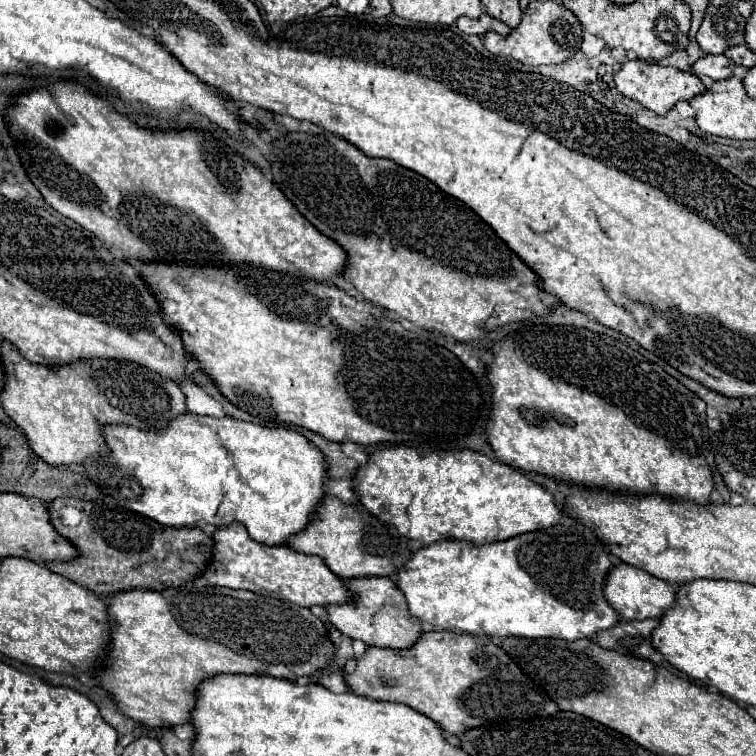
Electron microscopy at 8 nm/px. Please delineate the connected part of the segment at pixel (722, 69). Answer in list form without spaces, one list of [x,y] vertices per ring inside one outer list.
[[[724,54],[720,56],[702,56],[692,64],[692,72],[698,74],[700,78],[708,76],[712,80],[722,80],[722,78],[730,78],[734,72],[736,64],[732,60],[728,60]]]

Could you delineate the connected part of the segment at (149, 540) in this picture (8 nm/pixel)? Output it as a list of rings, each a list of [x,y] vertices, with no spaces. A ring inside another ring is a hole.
[[[56,498],[48,504],[48,512],[54,528],[76,546],[78,556],[68,562],[46,562],[46,566],[98,596],[112,596],[134,588],[164,590],[180,586],[186,580],[194,580],[194,574],[202,572],[210,558],[212,538],[200,528],[168,528],[122,506],[108,506],[104,502],[88,502],[80,498]],[[62,506],[74,506],[80,510],[80,522],[76,526],[60,522],[58,510]]]

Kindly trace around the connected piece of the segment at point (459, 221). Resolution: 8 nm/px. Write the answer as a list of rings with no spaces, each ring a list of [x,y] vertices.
[[[292,130],[292,132],[282,132],[278,138],[274,138],[270,142],[270,148],[266,152],[266,160],[270,164],[270,172],[272,172],[272,180],[274,184],[286,194],[286,198],[298,208],[298,212],[312,224],[316,226],[324,236],[332,238],[336,244],[340,244],[346,250],[346,266],[342,270],[342,276],[346,280],[350,280],[356,290],[372,304],[382,306],[390,312],[396,312],[398,316],[410,320],[414,326],[418,328],[426,328],[426,330],[438,330],[444,336],[450,336],[454,340],[476,340],[480,336],[484,336],[486,332],[498,328],[500,324],[508,324],[508,322],[516,322],[516,320],[528,320],[534,316],[546,316],[550,308],[546,308],[540,298],[538,292],[540,288],[536,286],[538,278],[536,274],[514,254],[510,252],[510,248],[494,234],[494,230],[476,214],[472,212],[466,204],[462,204],[460,200],[444,194],[438,186],[434,186],[428,178],[422,178],[420,174],[414,174],[412,170],[406,170],[402,166],[398,166],[392,160],[384,160],[384,158],[370,158],[364,156],[356,146],[352,146],[350,142],[332,136],[332,134],[324,134],[324,136],[314,136],[302,130]]]

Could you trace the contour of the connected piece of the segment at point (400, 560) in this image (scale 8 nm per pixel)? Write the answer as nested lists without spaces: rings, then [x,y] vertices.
[[[326,496],[308,526],[296,536],[290,536],[286,546],[302,554],[320,556],[324,564],[342,580],[360,576],[394,576],[412,554],[400,538],[390,534],[384,522],[368,514],[368,510],[342,502],[336,496]]]

